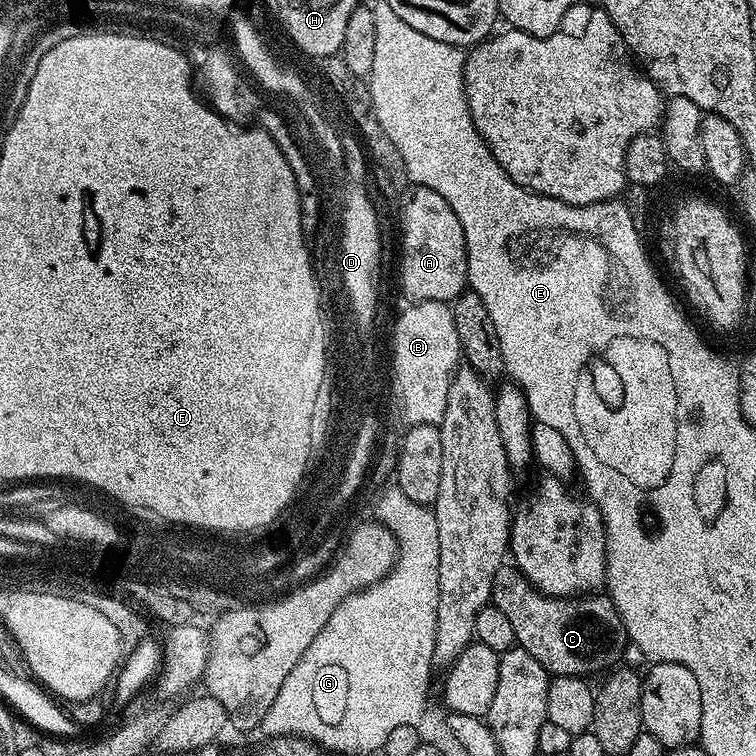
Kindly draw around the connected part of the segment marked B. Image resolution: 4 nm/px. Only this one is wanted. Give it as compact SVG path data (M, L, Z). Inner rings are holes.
M422 302L409 303L407 307L397 318L396 328L390 332L396 339L396 381L404 400L407 423L439 426L442 414L446 414L446 394L450 394L452 376L462 364L458 330L454 330L454 318L448 304Z

